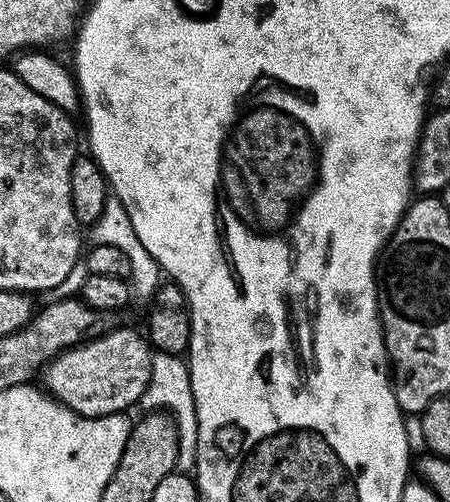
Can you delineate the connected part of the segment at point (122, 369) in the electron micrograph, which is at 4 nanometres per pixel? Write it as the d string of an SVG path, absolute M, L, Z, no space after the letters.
M122 327L91 343L83 341L63 351L44 368L45 390L65 407L71 407L86 419L103 419L105 415L129 412L129 407L141 400L146 386L150 384L150 370L154 364L151 344L139 335Z

